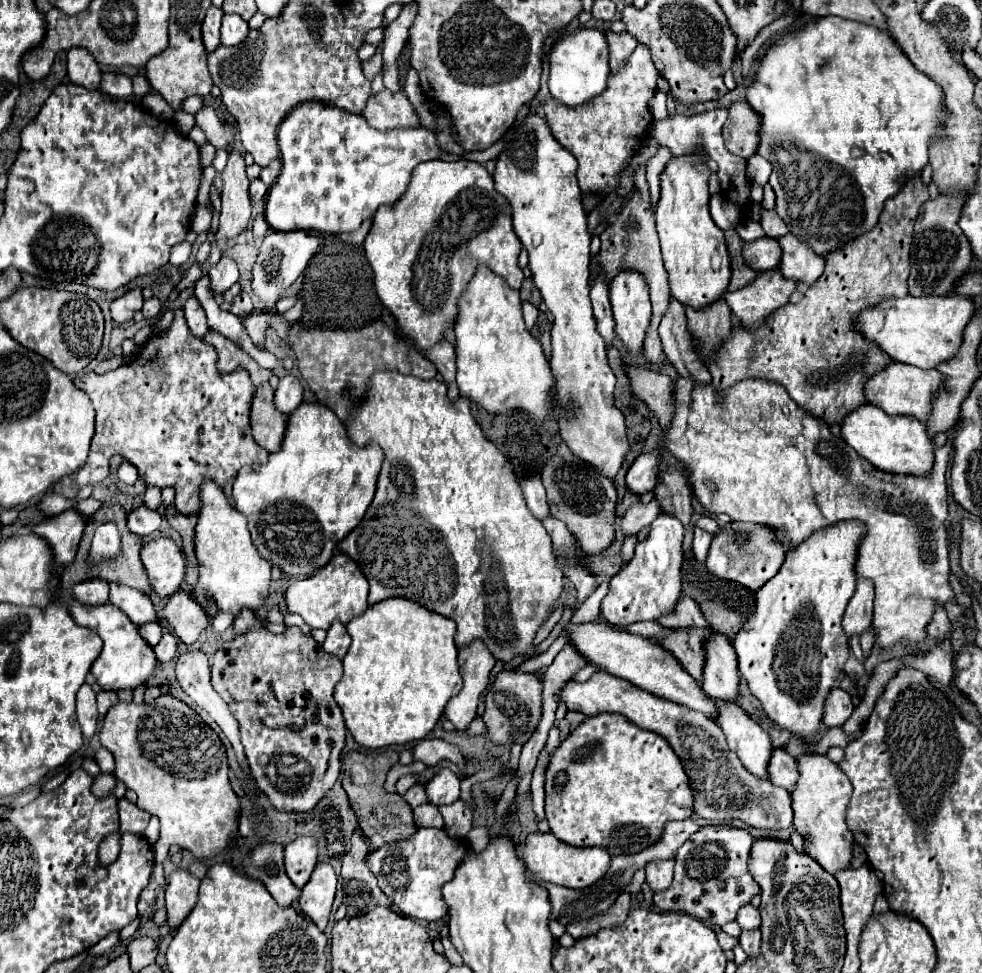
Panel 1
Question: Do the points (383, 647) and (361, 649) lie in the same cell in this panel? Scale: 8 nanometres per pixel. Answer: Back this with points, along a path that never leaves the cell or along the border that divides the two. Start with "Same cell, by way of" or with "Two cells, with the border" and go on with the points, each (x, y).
Same cell, by way of (372, 645)

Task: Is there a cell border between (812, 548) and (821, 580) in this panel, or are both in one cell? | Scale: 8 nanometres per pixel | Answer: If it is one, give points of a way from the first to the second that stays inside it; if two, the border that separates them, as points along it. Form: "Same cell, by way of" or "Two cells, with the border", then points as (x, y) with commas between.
Same cell, by way of (824, 575)

